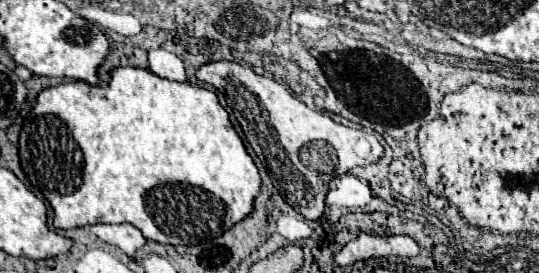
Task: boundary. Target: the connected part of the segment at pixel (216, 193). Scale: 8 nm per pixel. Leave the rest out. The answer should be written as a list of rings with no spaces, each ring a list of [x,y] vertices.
[[[115,68],[111,74],[111,82],[107,86],[91,86],[87,82],[69,82],[61,86],[51,86],[45,88],[39,98],[35,108],[31,110],[29,118],[23,124],[21,136],[19,136],[19,156],[21,156],[21,166],[27,174],[27,178],[33,182],[33,186],[51,202],[51,208],[55,212],[53,226],[67,230],[67,228],[77,228],[77,226],[87,226],[87,224],[121,224],[129,222],[135,228],[143,232],[147,240],[155,240],[161,244],[185,244],[185,246],[197,246],[201,242],[207,242],[211,238],[217,238],[231,230],[237,222],[247,218],[253,212],[253,202],[261,190],[261,178],[257,172],[257,166],[249,152],[243,146],[241,136],[237,130],[231,126],[227,110],[219,104],[217,94],[211,90],[205,90],[197,84],[181,84],[181,82],[171,82],[163,80],[151,70],[141,70],[141,68]]]

